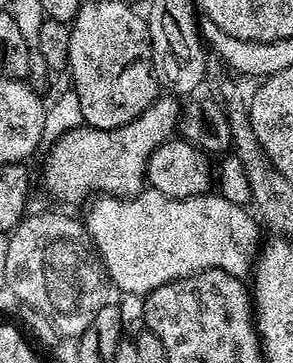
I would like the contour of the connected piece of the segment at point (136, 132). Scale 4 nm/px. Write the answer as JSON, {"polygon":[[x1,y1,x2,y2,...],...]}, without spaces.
{"polygon":[[167,93,161,94,134,121,122,125,118,129,94,129,83,125,70,132,66,132,59,140,47,148,48,156,44,159,44,187,56,199,64,203,80,203,93,197,114,195,117,197,131,197,139,195,146,187,148,173,148,158,156,152,162,144,173,138,180,122,182,103,179,98]]}

